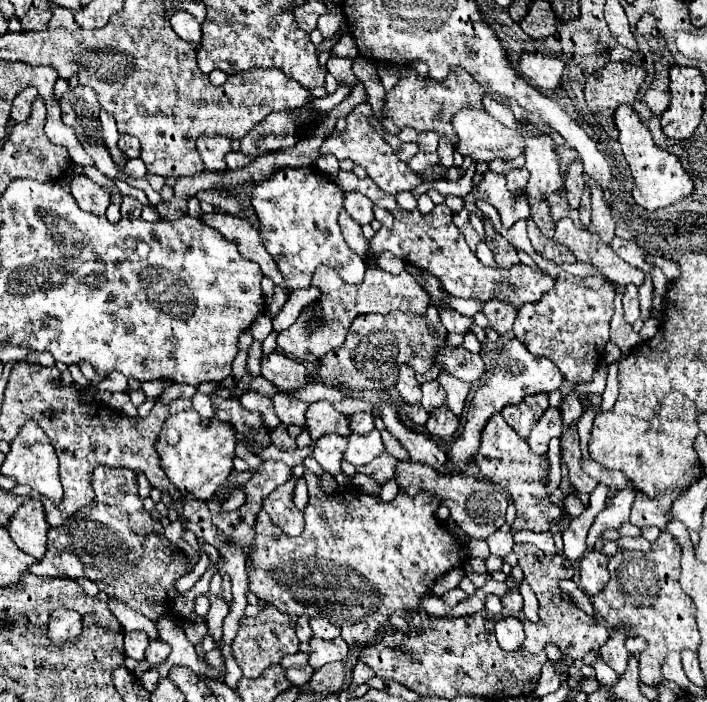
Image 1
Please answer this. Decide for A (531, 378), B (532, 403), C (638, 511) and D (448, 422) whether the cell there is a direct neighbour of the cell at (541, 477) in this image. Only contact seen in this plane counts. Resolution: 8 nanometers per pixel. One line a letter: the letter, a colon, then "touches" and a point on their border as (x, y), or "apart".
A: touches (481, 434)
B: touches (512, 427)
C: apart
D: apart

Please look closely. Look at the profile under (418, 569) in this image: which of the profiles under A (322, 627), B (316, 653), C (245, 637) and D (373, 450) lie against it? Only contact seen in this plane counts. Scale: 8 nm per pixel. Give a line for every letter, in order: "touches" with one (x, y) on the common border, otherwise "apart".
A: touches (329, 621)
B: touches (345, 641)
C: touches (279, 610)
D: apart

